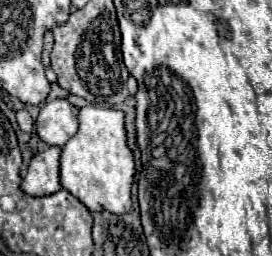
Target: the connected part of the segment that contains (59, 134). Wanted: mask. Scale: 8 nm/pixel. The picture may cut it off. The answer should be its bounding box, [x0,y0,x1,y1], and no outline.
[35,98,77,146]

